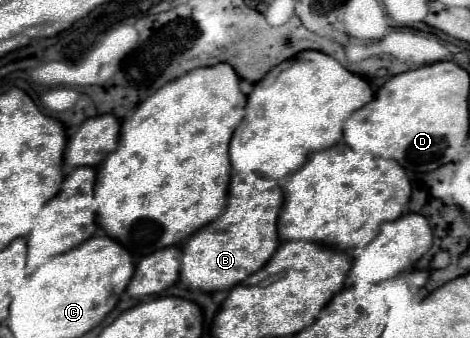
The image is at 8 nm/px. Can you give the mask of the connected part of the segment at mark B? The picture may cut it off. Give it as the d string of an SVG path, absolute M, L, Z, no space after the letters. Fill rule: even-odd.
M254 172L234 174L228 186L228 198L222 214L192 234L182 250L180 282L186 288L204 292L230 290L246 276L258 272L274 254L280 244L276 232L276 218L282 208L284 196L274 178L264 178Z

